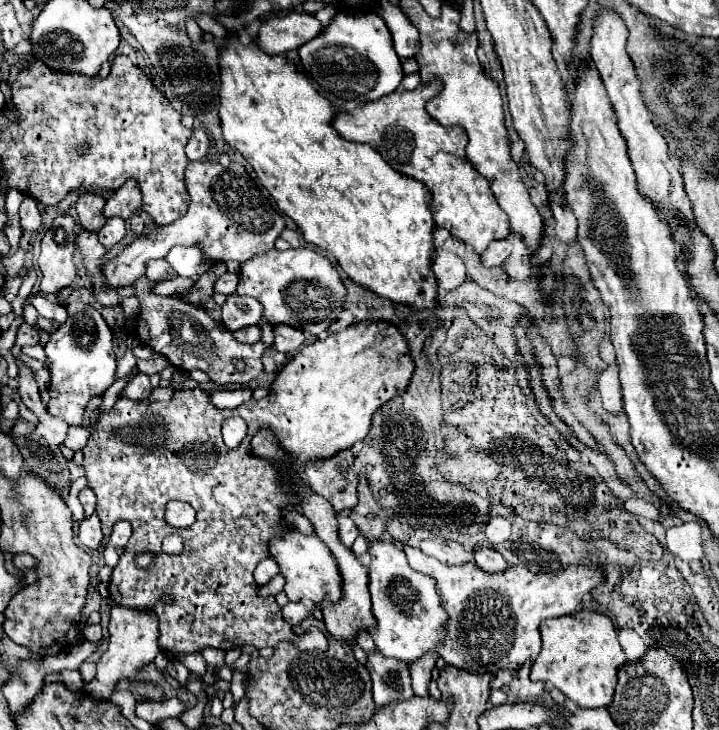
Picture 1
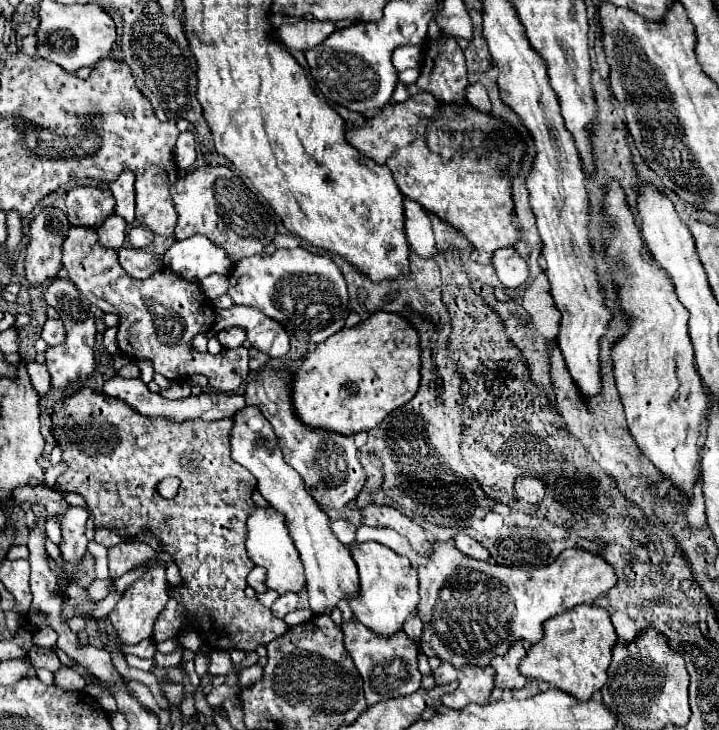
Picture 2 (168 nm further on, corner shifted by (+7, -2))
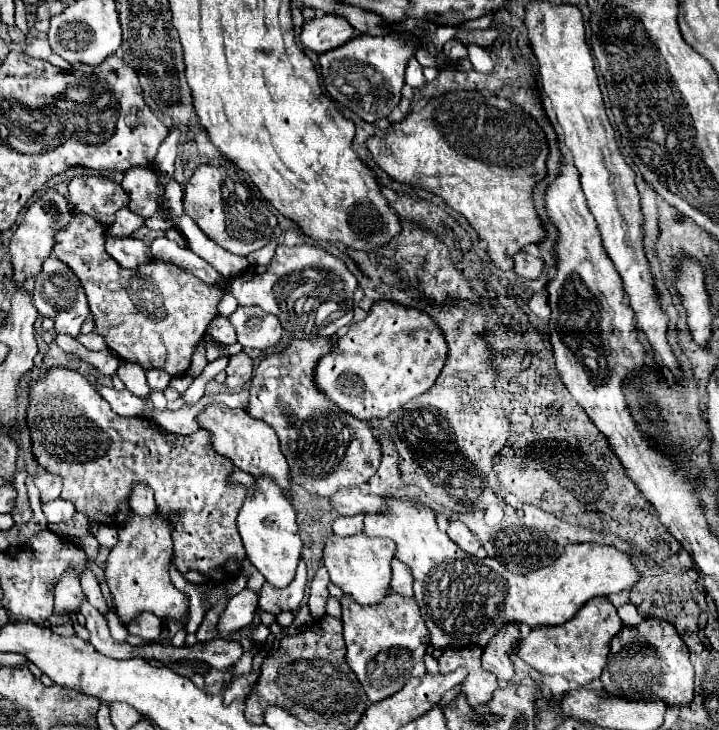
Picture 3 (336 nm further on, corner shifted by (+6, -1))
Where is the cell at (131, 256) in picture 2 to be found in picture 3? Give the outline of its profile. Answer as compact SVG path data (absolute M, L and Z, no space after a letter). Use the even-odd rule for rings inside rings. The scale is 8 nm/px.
M106 236L106 252L122 266L128 270L136 270L138 266L146 264L152 260L148 244L136 238L112 238Z

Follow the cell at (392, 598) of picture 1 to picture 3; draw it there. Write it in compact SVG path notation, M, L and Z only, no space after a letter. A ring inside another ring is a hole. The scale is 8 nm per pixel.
M364 532L346 538L332 534L324 546L324 566L330 574L330 580L342 588L344 594L362 606L374 606L386 598L386 594L390 594L394 554L396 546L390 538L370 538Z

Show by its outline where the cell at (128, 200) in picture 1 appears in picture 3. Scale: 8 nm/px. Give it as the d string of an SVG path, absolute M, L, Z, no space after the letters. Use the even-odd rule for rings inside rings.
M150 168L126 170L122 188L130 196L128 208L134 210L134 214L138 214L142 218L150 218L162 206L164 188L162 188L156 172Z

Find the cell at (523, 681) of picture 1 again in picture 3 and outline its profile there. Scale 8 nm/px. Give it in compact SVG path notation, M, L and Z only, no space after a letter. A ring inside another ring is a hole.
M506 624L500 634L496 634L488 646L482 652L482 666L484 670L492 672L498 680L512 680L514 676L514 664L510 662L512 644L516 644L520 638L520 630L516 624Z

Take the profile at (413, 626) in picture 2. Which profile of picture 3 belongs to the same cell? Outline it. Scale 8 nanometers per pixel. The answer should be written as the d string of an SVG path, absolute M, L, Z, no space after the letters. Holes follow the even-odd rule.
M392 560L392 588L396 594L402 594L404 598L412 598L412 576L410 576L410 570L398 562L398 560Z

